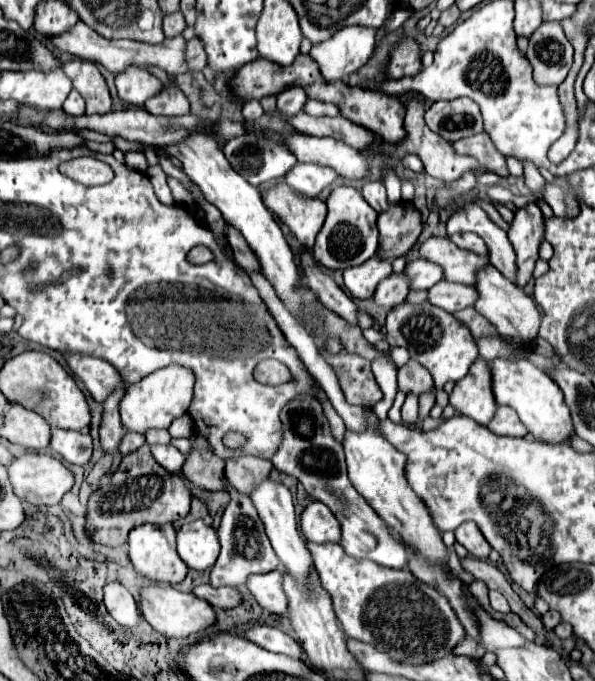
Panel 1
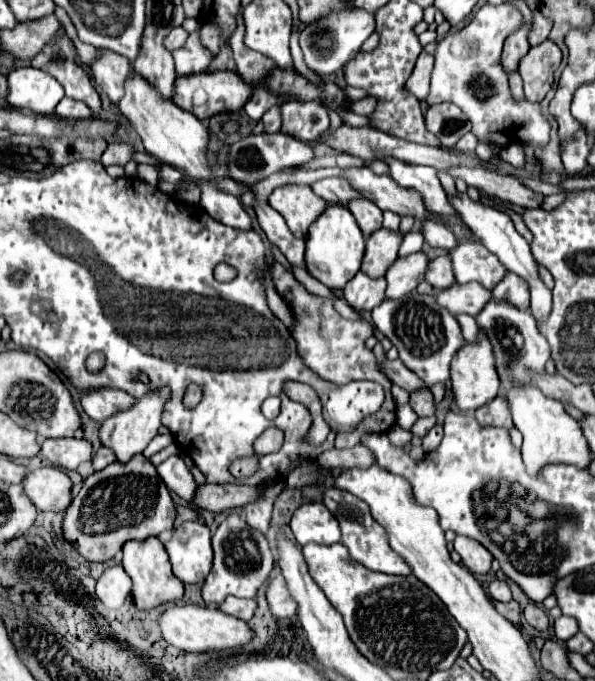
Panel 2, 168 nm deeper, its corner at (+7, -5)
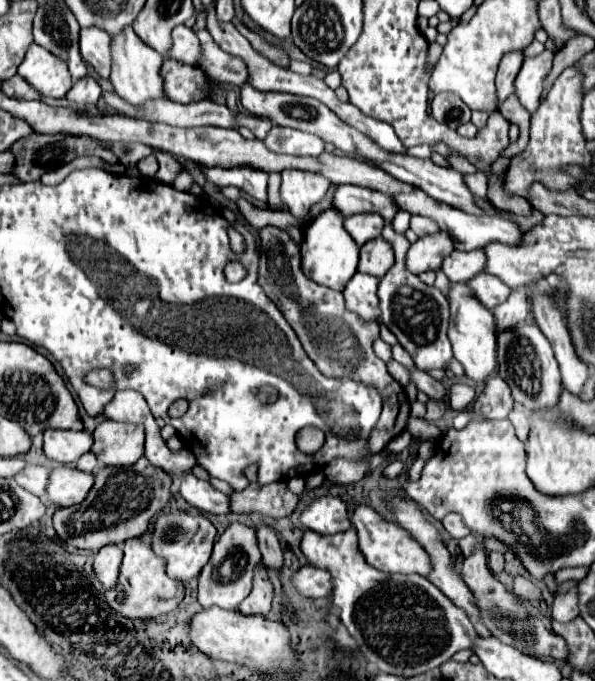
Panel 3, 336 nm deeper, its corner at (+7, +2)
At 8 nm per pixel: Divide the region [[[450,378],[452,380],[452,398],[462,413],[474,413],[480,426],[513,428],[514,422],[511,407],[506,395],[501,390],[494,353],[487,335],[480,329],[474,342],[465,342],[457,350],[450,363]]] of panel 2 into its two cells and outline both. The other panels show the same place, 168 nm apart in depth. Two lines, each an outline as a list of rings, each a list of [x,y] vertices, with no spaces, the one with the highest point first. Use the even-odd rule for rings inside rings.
[[[483,329],[479,330],[474,342],[466,341],[454,354],[450,363],[450,378],[453,401],[462,413],[474,413],[474,410],[491,402],[502,392],[491,343]]]
[[[503,392],[498,393],[498,396],[493,398],[491,402],[480,406],[480,409],[474,410],[474,417],[480,426],[507,429],[514,427],[511,407],[507,403],[506,395]]]

